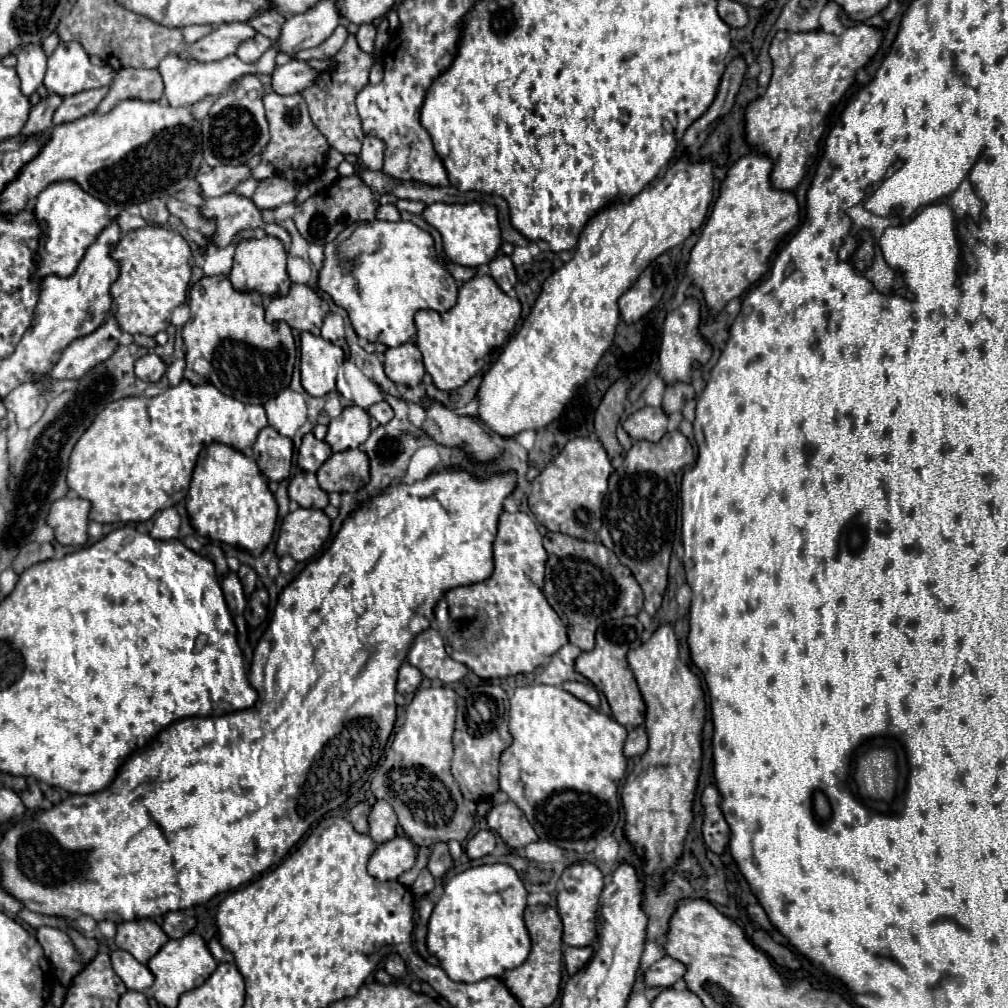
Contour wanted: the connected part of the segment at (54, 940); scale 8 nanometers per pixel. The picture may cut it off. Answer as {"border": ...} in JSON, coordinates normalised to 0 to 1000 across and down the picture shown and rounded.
{"border":[[[39,919],[35,923],[35,931],[43,938],[45,948],[49,950],[55,964],[63,964],[61,974],[68,976],[72,972],[72,968],[82,960],[80,950],[76,946],[70,931],[63,923],[49,921],[49,919]]]}

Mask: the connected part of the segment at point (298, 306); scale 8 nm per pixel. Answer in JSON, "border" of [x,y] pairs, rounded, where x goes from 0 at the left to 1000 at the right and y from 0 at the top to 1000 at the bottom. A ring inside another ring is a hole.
{"border":[[[289,282],[285,294],[273,294],[267,300],[263,308],[263,317],[267,321],[285,319],[291,327],[316,333],[322,310],[318,304],[318,296],[307,284]]]}

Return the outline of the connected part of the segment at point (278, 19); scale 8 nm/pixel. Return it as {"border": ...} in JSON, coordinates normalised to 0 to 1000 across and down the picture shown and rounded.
{"border":[[[265,10],[263,14],[259,14],[259,16],[253,16],[251,20],[247,20],[247,24],[255,30],[255,32],[259,32],[261,36],[265,36],[265,38],[269,38],[271,42],[277,38],[277,34],[279,34],[279,26],[281,26],[281,22],[283,22],[283,16],[281,16],[283,12],[277,12],[277,10]]]}

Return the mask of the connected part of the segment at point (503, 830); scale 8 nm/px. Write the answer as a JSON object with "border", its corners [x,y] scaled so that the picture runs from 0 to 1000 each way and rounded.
{"border":[[[507,794],[499,798],[491,798],[481,812],[483,812],[483,819],[489,825],[493,825],[499,831],[499,835],[509,843],[521,841],[523,837],[535,833],[529,819],[521,812],[519,804]]]}

